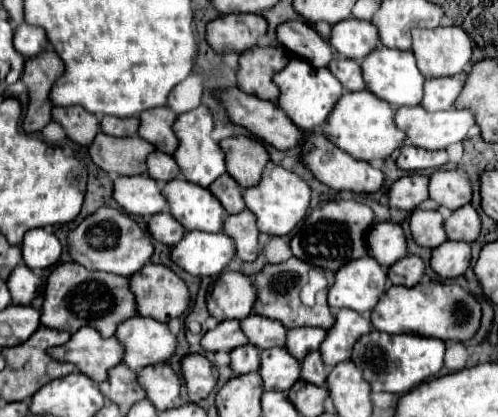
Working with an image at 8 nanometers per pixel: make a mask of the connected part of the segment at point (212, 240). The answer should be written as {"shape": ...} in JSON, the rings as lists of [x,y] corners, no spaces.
{"shape":[[[189,231],[171,251],[171,259],[197,277],[215,277],[223,273],[233,257],[235,243],[225,233]]]}

